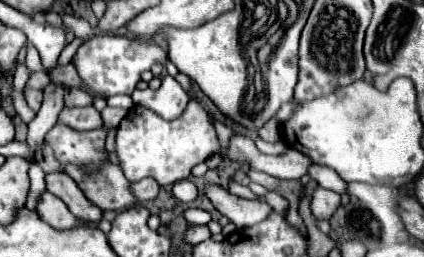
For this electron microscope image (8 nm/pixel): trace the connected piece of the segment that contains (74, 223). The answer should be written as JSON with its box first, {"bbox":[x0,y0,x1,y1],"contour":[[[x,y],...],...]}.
{"bbox":[36,191,98,229],"contour":[[[44,191],[40,197],[38,197],[38,203],[36,203],[36,211],[40,215],[40,219],[44,223],[48,223],[50,227],[54,229],[74,229],[74,227],[90,227],[90,229],[98,229],[98,223],[80,223],[80,219],[76,215],[70,213],[70,209],[62,203],[62,199],[58,199],[56,195]]]}

